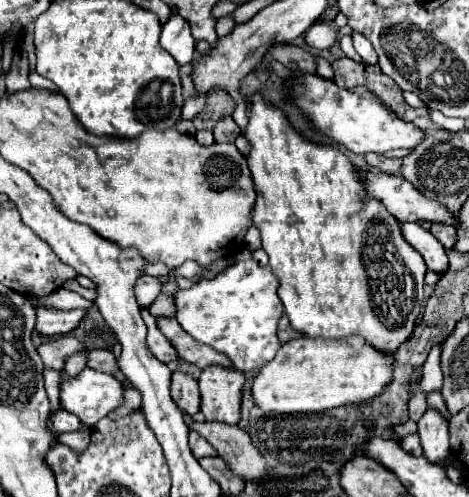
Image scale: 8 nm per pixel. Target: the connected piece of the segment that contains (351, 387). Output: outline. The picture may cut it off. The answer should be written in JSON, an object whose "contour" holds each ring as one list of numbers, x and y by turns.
{"contour":[[352,337,352,339,292,339,280,347,276,357,260,369,252,383,252,401,262,411,272,413,320,413,328,411,332,407,340,407,346,403,358,403,364,399,370,399,374,395,380,395,384,389,384,383,392,379,392,357,386,357,384,353,376,351,364,339]]}

